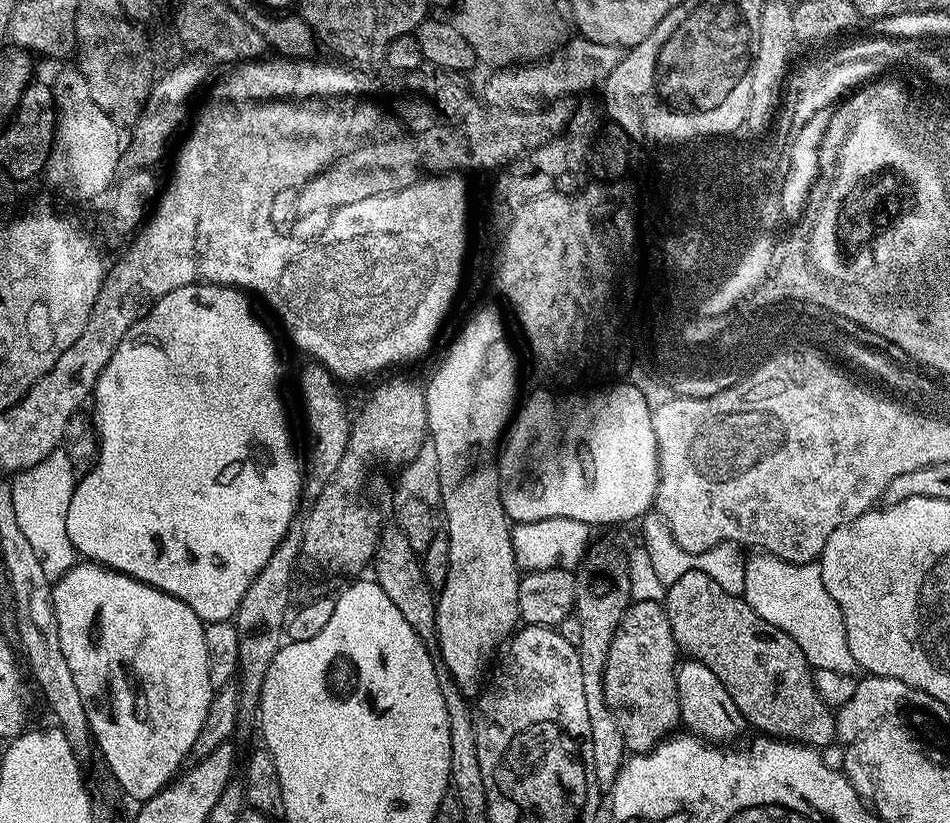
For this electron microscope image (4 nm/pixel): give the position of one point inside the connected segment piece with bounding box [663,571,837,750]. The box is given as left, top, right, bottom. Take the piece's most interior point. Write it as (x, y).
(771, 681)

